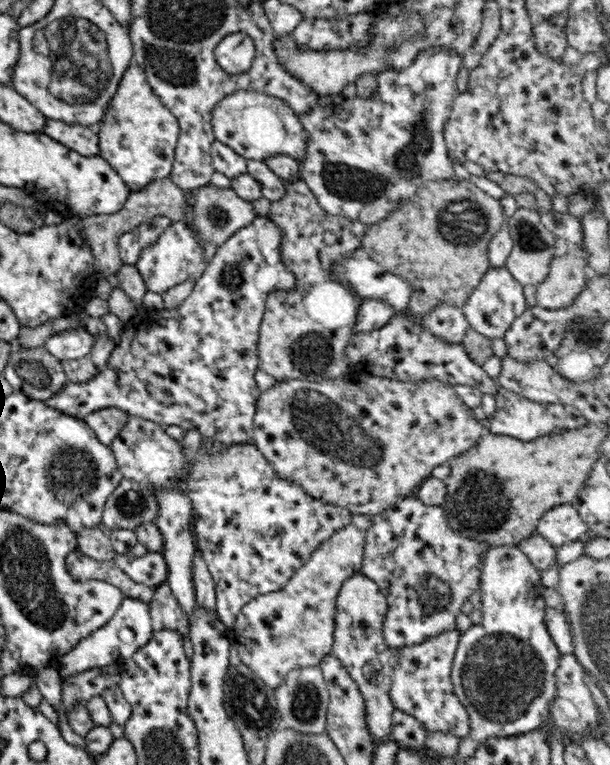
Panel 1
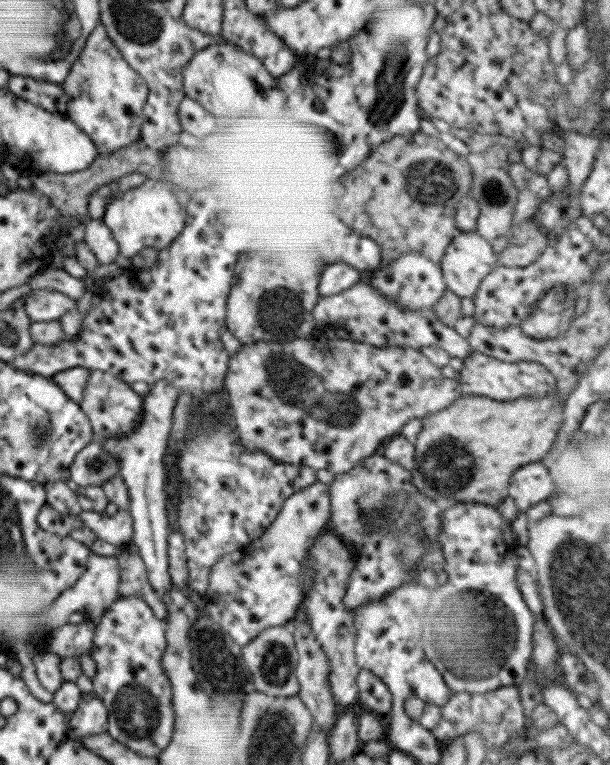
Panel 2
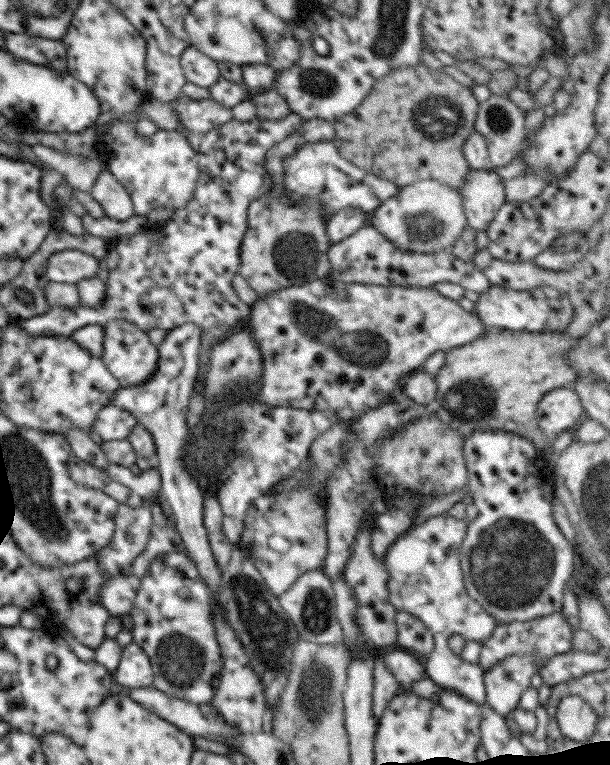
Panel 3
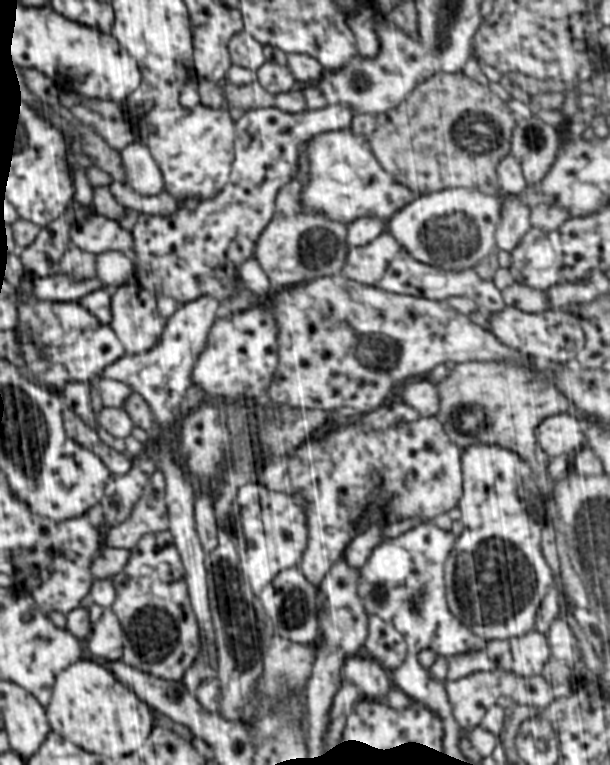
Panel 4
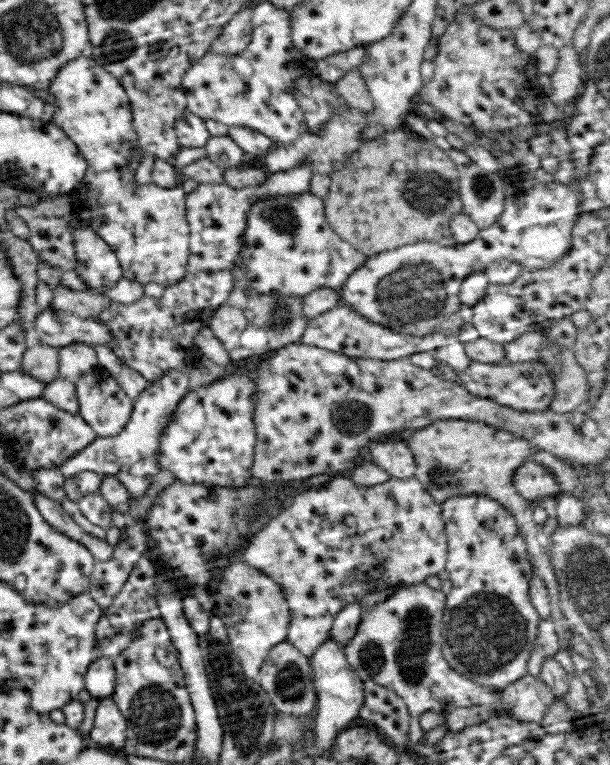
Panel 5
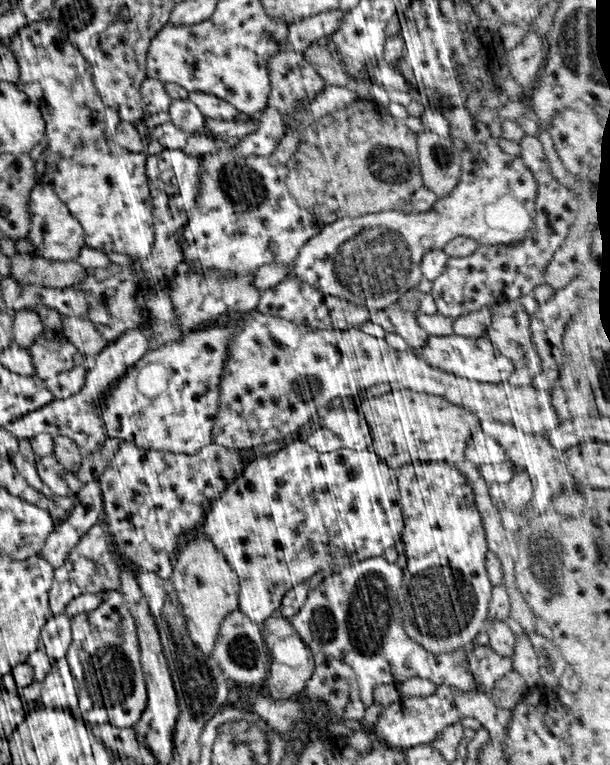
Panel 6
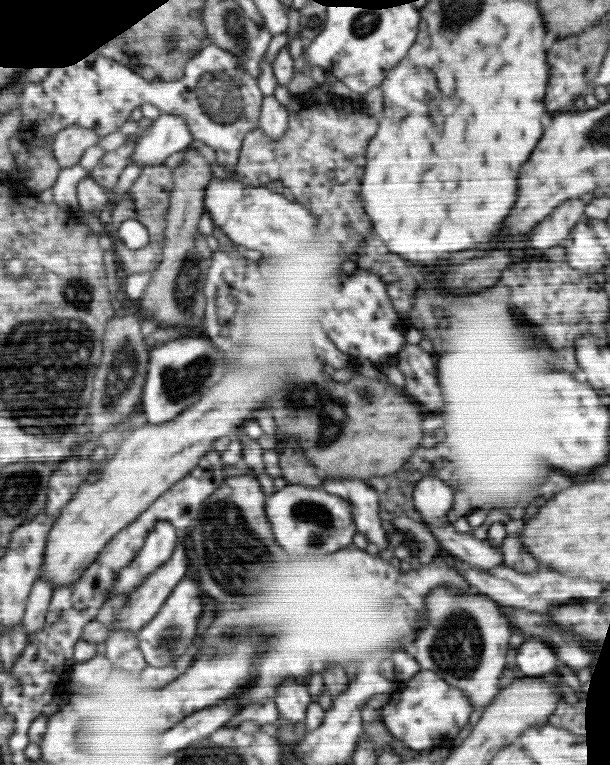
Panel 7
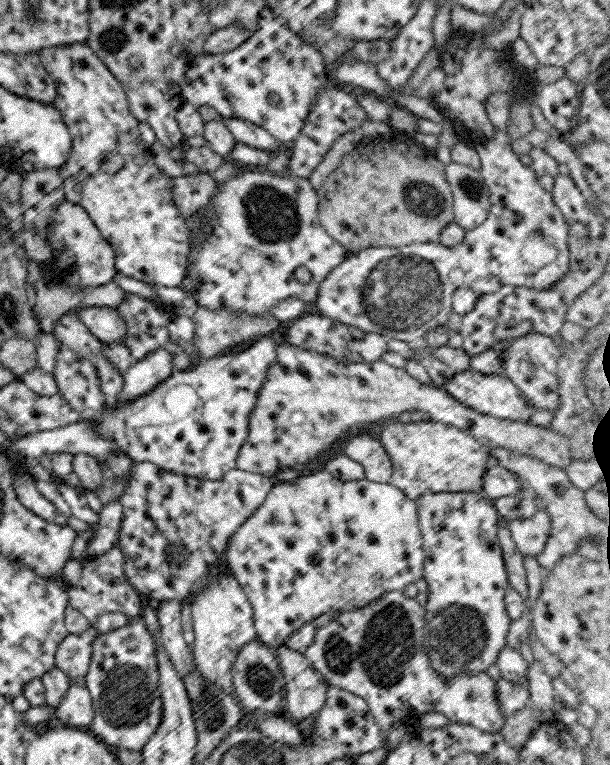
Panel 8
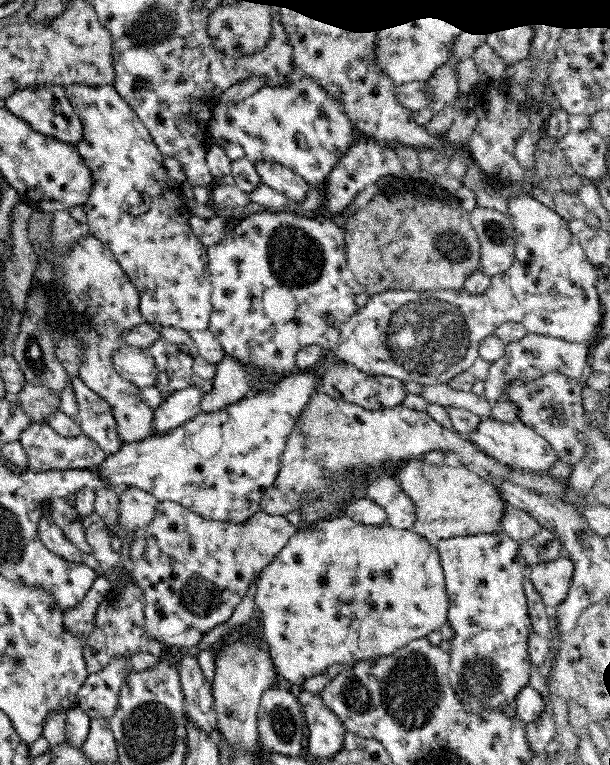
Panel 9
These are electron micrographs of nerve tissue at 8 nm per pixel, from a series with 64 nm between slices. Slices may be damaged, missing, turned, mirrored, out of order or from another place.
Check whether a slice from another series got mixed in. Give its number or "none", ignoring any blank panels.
7

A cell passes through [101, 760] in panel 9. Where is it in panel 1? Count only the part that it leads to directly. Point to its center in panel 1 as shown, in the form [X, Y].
[119, 761]

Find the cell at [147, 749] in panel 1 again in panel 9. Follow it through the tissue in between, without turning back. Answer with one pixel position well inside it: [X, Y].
[149, 725]

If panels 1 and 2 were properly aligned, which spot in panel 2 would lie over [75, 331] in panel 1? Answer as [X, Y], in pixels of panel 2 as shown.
[44, 290]

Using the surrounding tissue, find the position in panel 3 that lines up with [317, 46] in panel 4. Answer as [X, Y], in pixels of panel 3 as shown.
[270, 54]

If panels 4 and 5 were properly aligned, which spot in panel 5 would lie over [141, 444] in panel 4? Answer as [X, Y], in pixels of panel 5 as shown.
[121, 530]

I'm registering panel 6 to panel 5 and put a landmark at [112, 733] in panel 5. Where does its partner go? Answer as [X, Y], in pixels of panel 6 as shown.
[63, 697]

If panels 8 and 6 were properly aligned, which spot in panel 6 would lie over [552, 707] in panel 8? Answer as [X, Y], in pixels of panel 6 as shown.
[538, 670]

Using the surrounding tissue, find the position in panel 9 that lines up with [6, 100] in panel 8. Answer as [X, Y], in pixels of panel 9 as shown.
[33, 140]

